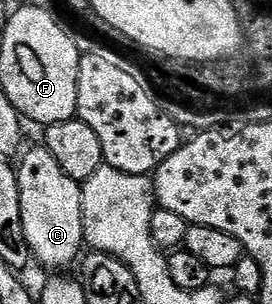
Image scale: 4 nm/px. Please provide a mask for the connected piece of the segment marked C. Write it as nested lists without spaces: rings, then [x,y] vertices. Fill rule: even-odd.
[[[45,147],[30,149],[24,153],[21,154],[22,162],[17,162],[16,168],[20,183],[20,211],[24,219],[24,235],[28,239],[28,247],[33,260],[54,269],[50,271],[69,270],[66,268],[74,260],[74,264],[79,260],[84,249],[80,211],[81,184],[64,175],[60,163],[52,159]]]

